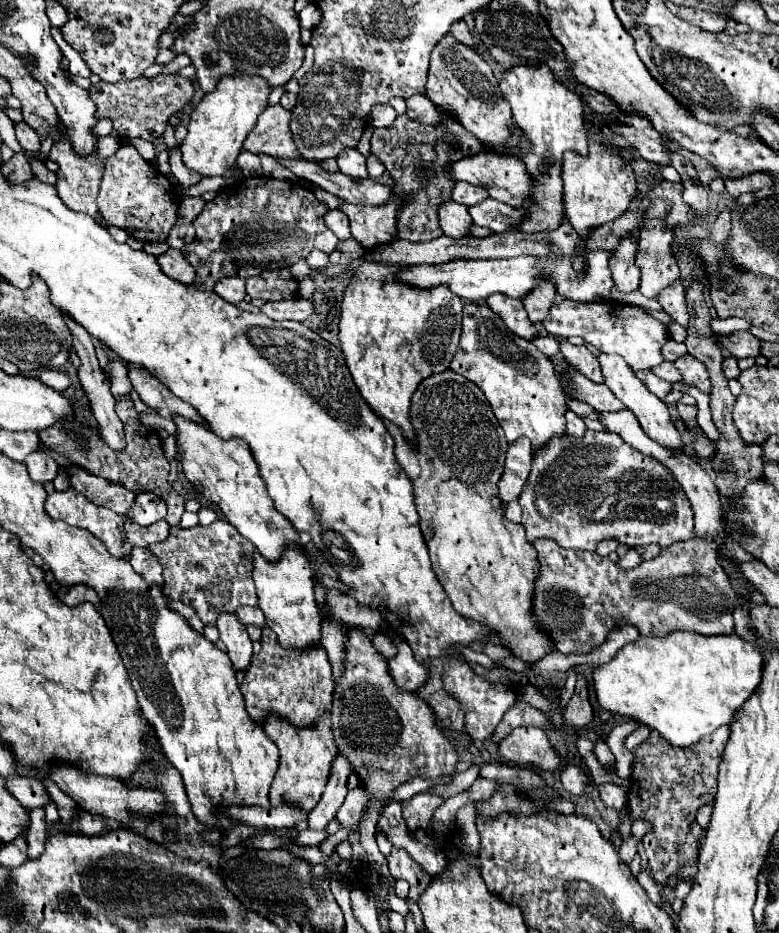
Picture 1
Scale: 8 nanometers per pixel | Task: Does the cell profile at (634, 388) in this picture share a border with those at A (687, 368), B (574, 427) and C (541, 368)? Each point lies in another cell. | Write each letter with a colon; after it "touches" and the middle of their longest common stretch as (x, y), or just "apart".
A: apart
B: apart
C: apart

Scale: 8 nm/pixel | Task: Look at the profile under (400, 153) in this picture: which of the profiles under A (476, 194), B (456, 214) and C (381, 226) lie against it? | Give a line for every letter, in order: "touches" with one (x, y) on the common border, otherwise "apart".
A: touches (451, 190)
B: touches (437, 214)
C: touches (396, 220)

